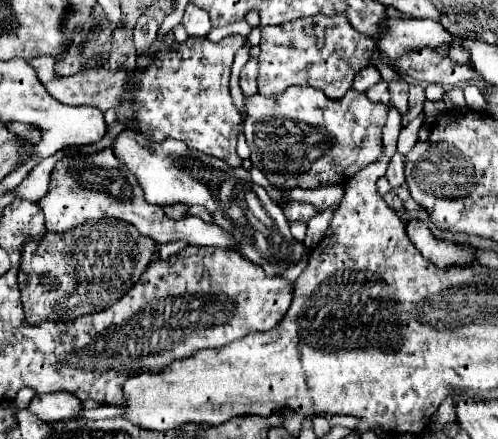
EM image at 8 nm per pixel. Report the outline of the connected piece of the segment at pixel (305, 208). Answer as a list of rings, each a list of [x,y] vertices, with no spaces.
[[[289,202],[287,206],[283,206],[283,212],[289,220],[301,220],[301,222],[307,222],[315,214],[319,214],[319,210],[307,202]]]

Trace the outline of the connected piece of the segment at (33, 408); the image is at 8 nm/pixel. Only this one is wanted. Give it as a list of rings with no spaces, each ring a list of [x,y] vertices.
[[[53,392],[53,394],[37,394],[27,410],[35,414],[41,422],[57,422],[65,418],[77,418],[81,412],[81,400],[67,392]]]

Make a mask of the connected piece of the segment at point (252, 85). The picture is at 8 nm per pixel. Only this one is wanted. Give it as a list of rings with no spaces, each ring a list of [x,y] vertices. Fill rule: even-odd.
[[[249,60],[243,70],[241,70],[241,80],[239,80],[239,86],[241,86],[241,92],[243,96],[251,96],[251,94],[257,94],[257,70],[259,70],[259,64],[257,60]]]

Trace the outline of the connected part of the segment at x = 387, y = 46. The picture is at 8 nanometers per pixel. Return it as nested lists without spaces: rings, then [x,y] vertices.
[[[389,18],[385,22],[383,34],[377,40],[377,48],[387,58],[401,58],[401,54],[409,54],[411,50],[421,48],[441,48],[461,44],[465,38],[455,36],[445,30],[435,20],[419,20],[419,18]]]

